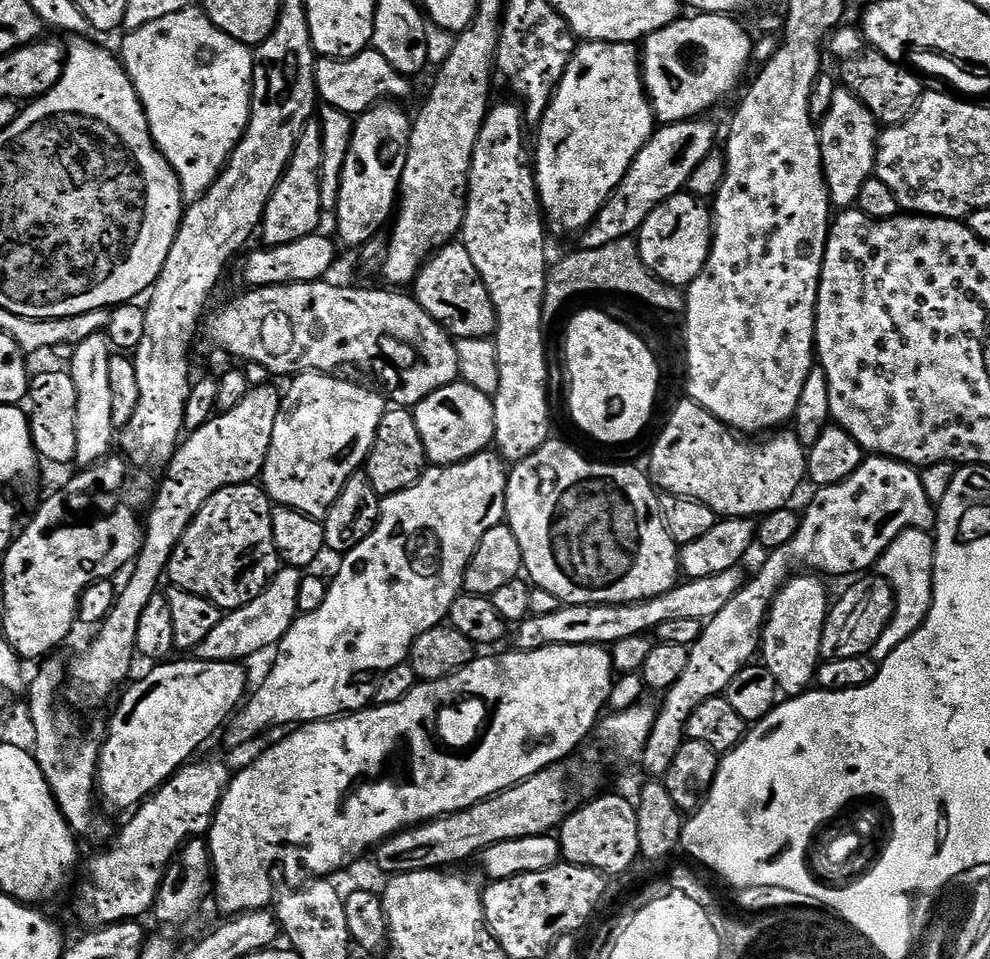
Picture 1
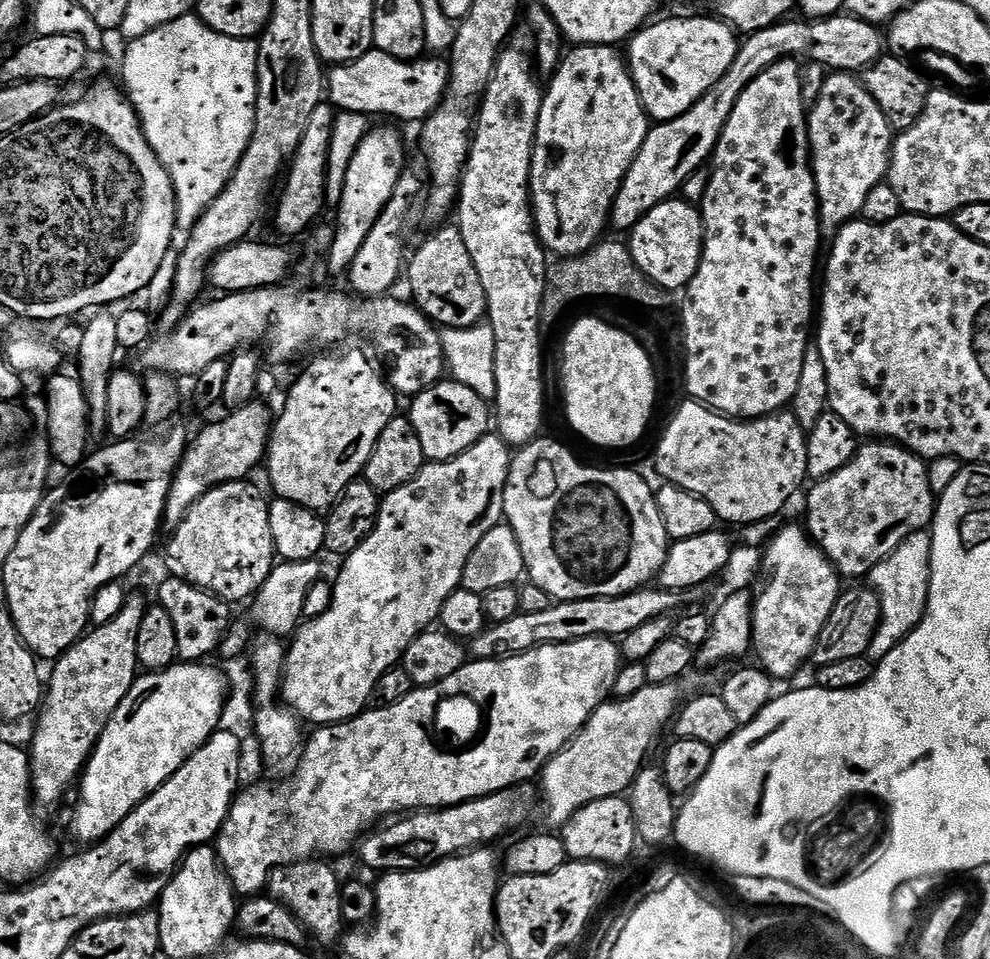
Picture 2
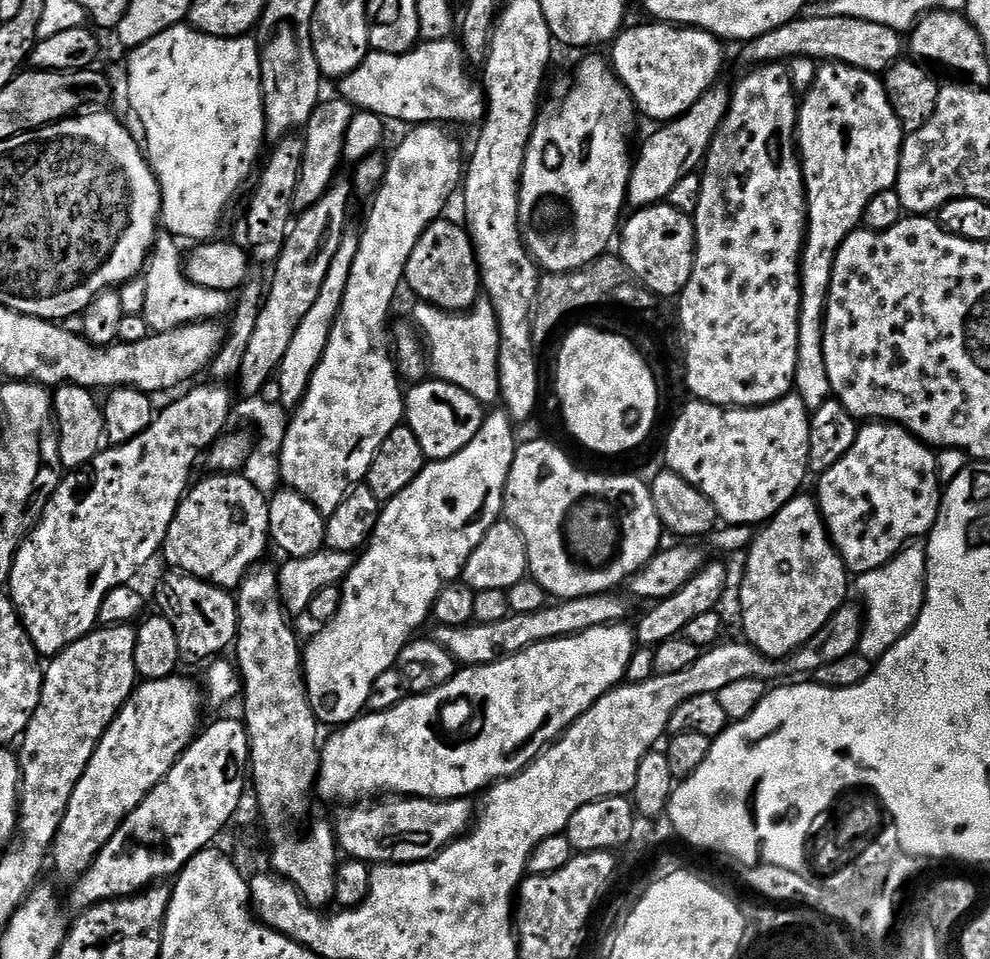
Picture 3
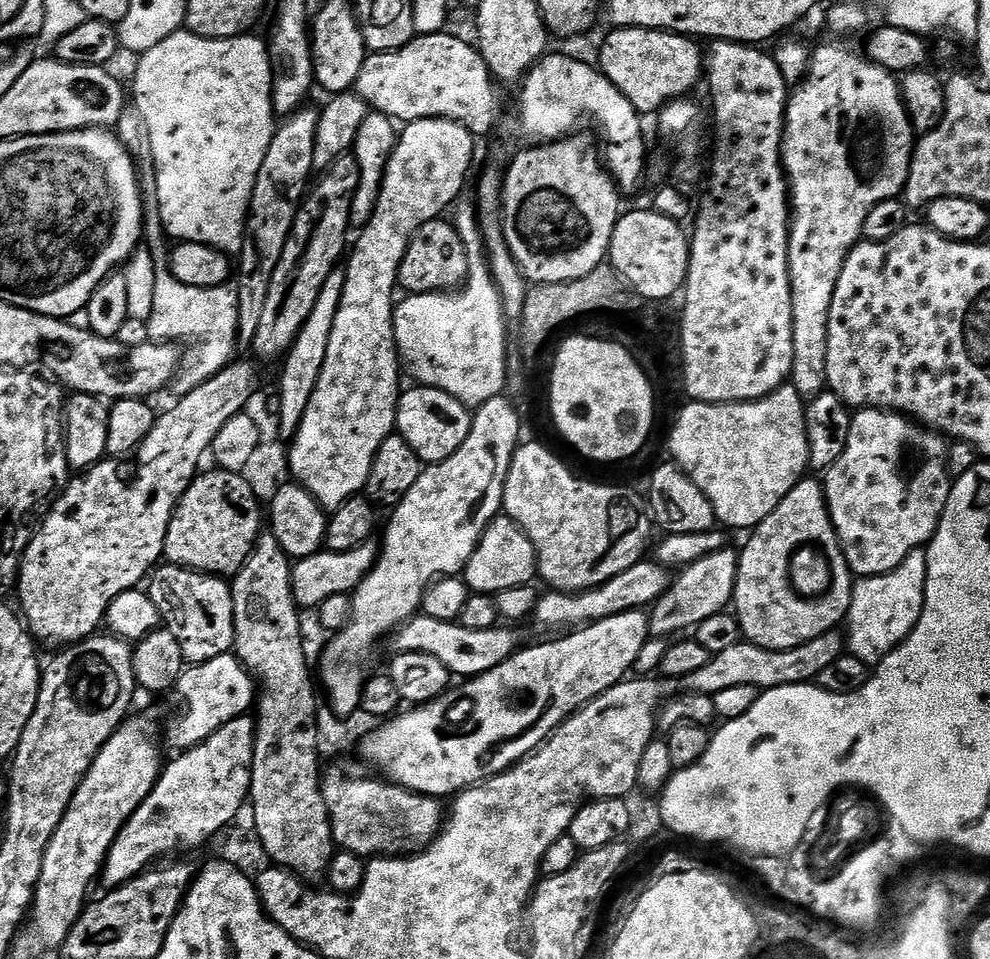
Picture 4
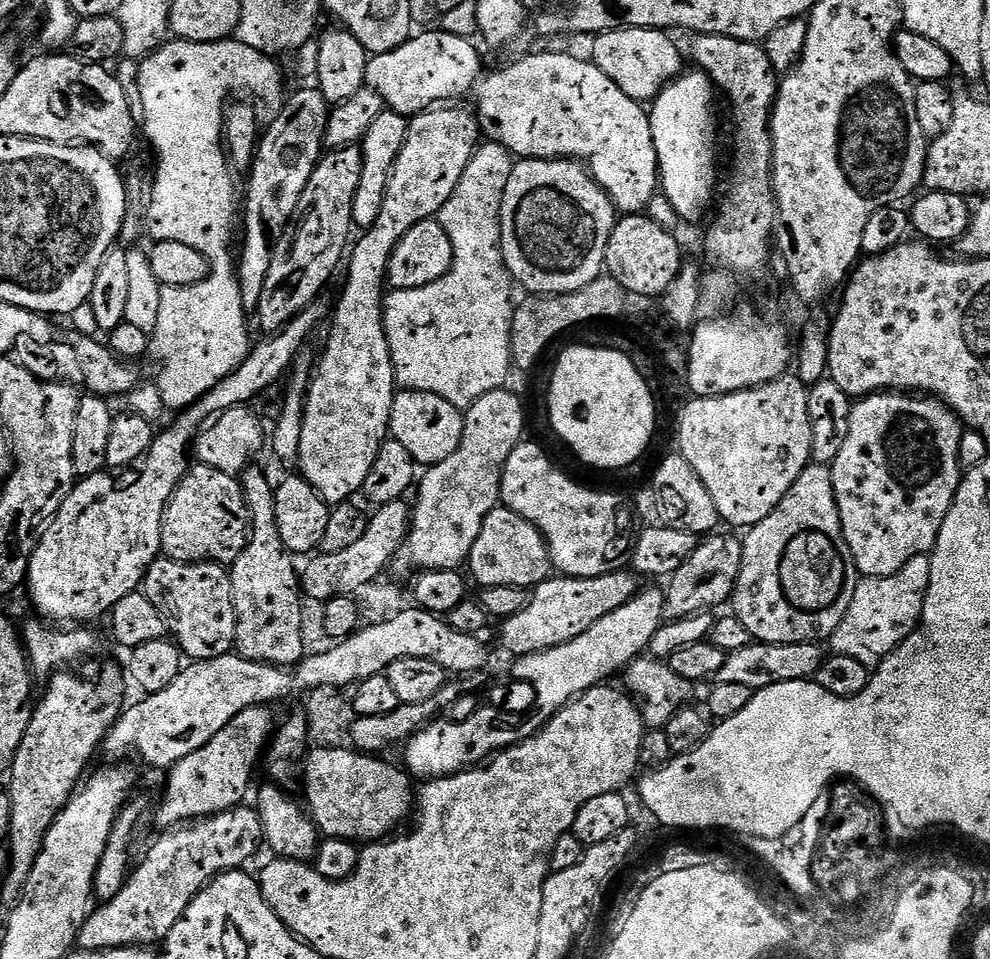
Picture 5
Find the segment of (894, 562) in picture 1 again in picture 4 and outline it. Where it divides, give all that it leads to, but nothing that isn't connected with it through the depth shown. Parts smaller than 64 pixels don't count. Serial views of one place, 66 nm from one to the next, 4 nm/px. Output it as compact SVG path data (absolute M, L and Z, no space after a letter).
M917 550L904 559L902 566L881 576L866 576L853 583L846 621L846 648L863 664L879 664L914 630L924 609L927 565L927 551Z

